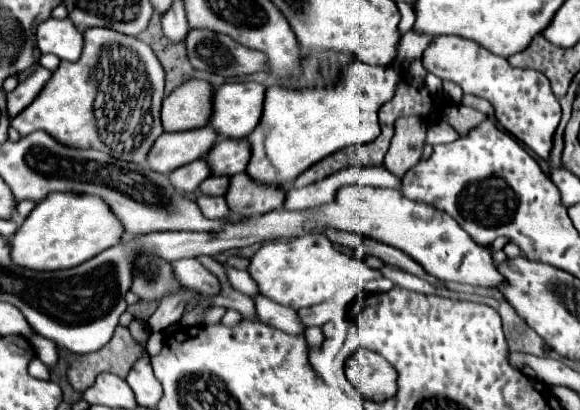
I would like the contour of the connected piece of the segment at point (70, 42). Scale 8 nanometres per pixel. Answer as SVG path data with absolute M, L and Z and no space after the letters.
M49 18L37 28L37 46L43 54L55 54L61 60L75 62L83 50L83 34L73 28L69 18Z

